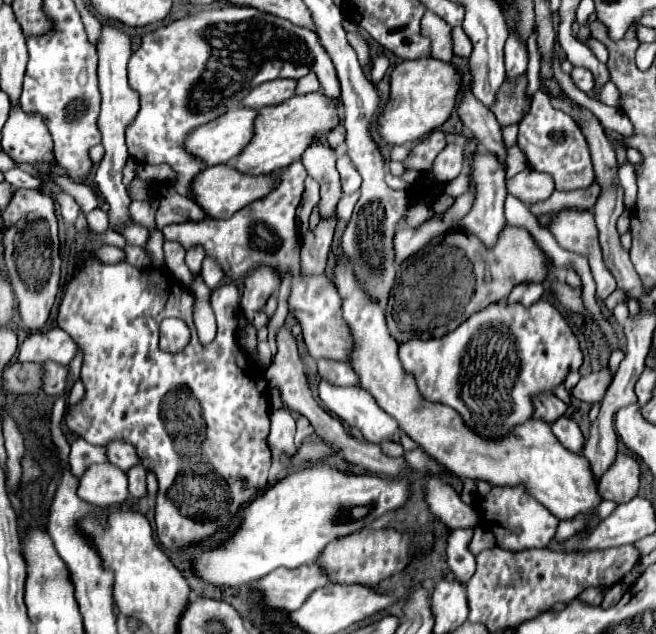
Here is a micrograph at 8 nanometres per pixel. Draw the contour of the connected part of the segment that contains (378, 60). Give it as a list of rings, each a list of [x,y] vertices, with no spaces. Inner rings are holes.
[[[378,54],[378,56],[374,56],[372,58],[372,68],[374,68],[374,72],[372,72],[372,80],[382,80],[382,76],[386,74],[386,70],[388,70],[388,66],[390,66],[390,60],[388,60],[388,56],[386,54]]]

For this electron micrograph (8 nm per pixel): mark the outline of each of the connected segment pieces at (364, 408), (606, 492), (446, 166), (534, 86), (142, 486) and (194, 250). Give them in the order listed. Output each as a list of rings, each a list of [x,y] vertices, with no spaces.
[[[322,380],[320,386],[318,386],[318,398],[322,400],[322,404],[326,406],[326,410],[330,414],[338,416],[348,426],[358,428],[368,442],[378,444],[384,438],[398,442],[398,424],[394,422],[394,418],[390,418],[390,414],[386,414],[374,402],[374,398],[370,398],[370,394],[366,394],[366,390],[362,390],[362,386],[336,386],[328,380]]]
[[[618,454],[616,462],[598,482],[598,494],[604,500],[612,500],[616,504],[630,502],[638,492],[640,482],[640,466],[634,458],[626,454]]]
[[[454,142],[454,144],[448,144],[440,154],[438,158],[434,160],[434,166],[430,170],[430,176],[436,180],[436,182],[452,182],[464,168],[464,148],[460,142]]]
[[[533,32],[528,38],[527,46],[529,52],[529,62],[526,72],[528,79],[527,94],[532,98],[540,90],[540,53],[536,42],[536,32]]]
[[[142,464],[130,468],[126,472],[128,476],[128,490],[130,490],[130,496],[134,498],[142,498],[146,494],[146,468]]]
[[[192,246],[190,250],[188,250],[188,254],[186,254],[186,264],[188,264],[188,268],[192,270],[192,272],[200,272],[200,268],[202,268],[202,260],[206,258],[206,252],[202,250],[202,246]]]

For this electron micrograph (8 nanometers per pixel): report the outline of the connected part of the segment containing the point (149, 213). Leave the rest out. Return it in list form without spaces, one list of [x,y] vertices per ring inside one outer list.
[[[132,202],[128,206],[130,210],[130,216],[136,220],[136,222],[144,222],[142,226],[146,226],[148,230],[154,228],[154,208],[152,204],[140,204],[140,202]]]

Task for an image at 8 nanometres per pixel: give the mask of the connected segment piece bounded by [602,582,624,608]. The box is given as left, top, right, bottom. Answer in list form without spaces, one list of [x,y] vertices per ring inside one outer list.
[[[618,582],[618,584],[614,584],[610,590],[608,590],[608,594],[604,596],[604,602],[602,602],[602,608],[610,608],[610,606],[614,606],[620,598],[622,598],[622,594],[624,594],[624,586]]]

